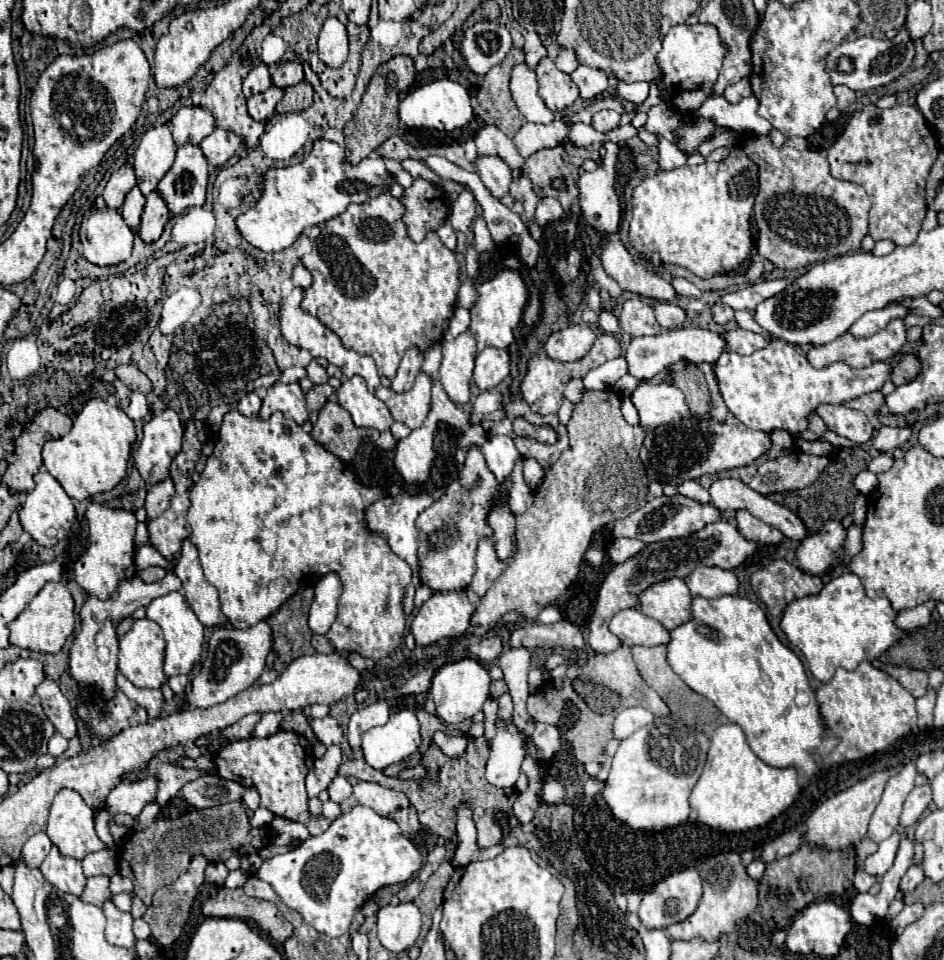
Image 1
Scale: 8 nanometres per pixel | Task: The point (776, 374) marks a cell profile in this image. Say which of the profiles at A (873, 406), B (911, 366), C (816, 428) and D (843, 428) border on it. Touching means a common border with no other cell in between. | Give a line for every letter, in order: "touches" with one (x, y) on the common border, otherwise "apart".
A: touches (860, 396)
B: touches (890, 370)
C: touches (806, 425)
D: touches (828, 403)

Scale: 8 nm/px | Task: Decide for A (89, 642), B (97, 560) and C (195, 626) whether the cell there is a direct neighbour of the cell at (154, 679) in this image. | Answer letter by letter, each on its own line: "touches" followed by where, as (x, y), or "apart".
A: touches (117, 653)
B: apart
C: touches (164, 641)

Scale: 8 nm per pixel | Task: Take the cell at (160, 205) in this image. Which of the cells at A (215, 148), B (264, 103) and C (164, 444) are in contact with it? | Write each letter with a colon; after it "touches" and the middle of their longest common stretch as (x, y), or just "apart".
A: apart
B: apart
C: apart

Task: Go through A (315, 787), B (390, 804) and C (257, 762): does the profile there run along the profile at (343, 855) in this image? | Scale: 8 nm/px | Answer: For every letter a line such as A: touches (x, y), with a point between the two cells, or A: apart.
A: apart
B: touches (368, 807)
C: touches (322, 832)

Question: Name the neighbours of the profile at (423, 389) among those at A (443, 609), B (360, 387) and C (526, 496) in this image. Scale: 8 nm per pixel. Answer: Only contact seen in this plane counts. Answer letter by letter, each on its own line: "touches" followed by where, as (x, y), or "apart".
A: apart
B: touches (385, 404)
C: apart

